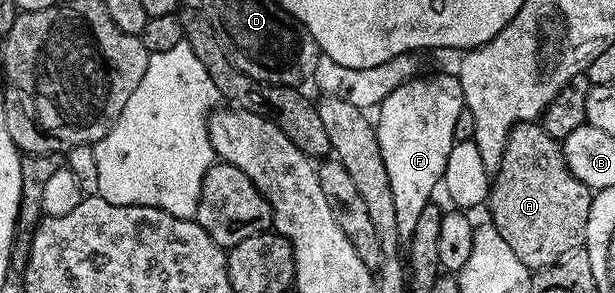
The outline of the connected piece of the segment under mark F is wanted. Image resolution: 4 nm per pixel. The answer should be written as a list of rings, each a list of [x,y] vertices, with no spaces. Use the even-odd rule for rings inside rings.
[[[439,72],[436,76],[420,74],[415,79],[397,86],[385,102],[381,102],[377,109],[377,119],[374,121],[377,134],[377,146],[381,146],[381,158],[385,158],[385,171],[389,174],[389,186],[393,190],[393,206],[397,209],[400,237],[410,238],[421,210],[432,203],[431,196],[440,187],[445,174],[445,162],[449,158],[449,150],[455,145],[455,127],[457,117],[465,110],[463,91],[458,75]]]

